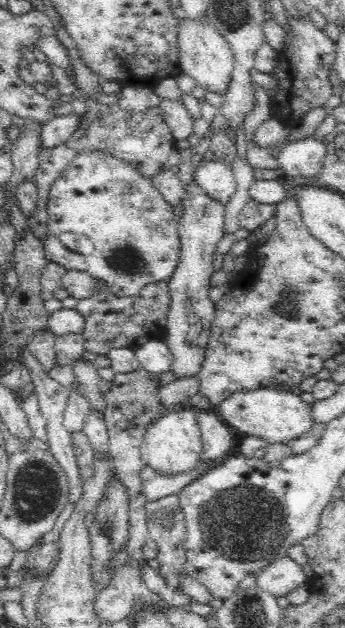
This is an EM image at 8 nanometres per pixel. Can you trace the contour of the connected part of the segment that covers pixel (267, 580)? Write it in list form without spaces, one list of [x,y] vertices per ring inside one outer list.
[[[289,557],[275,560],[254,577],[257,588],[275,598],[285,597],[306,582],[302,568]]]

